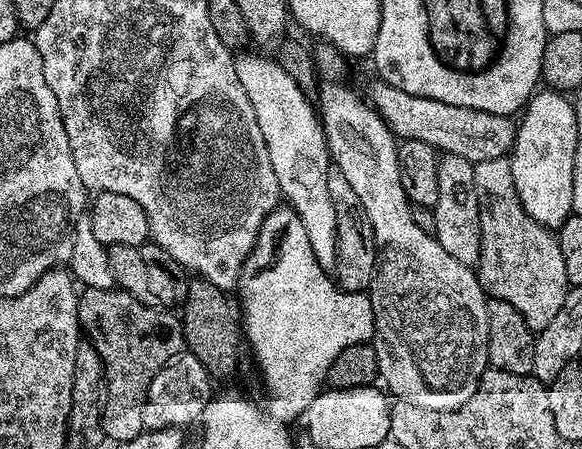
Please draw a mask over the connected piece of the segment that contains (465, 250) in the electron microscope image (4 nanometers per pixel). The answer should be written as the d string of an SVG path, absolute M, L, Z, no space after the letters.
M443 154L437 168L437 204L433 207L435 226L433 233L441 248L453 256L453 260L461 260L461 264L474 267L478 263L481 248L479 235L479 205L477 192L473 184L475 167L472 162L461 156Z

